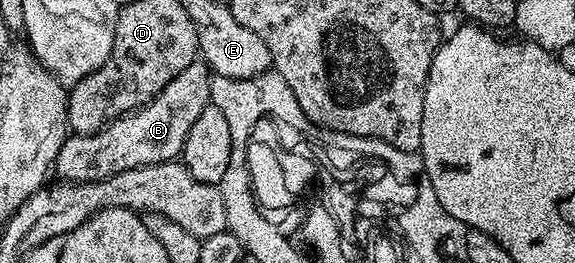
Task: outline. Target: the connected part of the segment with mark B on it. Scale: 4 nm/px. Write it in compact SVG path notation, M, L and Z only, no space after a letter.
M194 62L183 70L149 104L114 120L112 124L100 128L98 132L89 132L85 136L66 135L63 146L57 155L55 172L65 182L91 182L119 174L128 168L143 168L151 164L166 164L168 160L177 160L185 148L187 134L191 126L199 119L199 114L211 101L209 91L213 81L211 69L204 62Z

